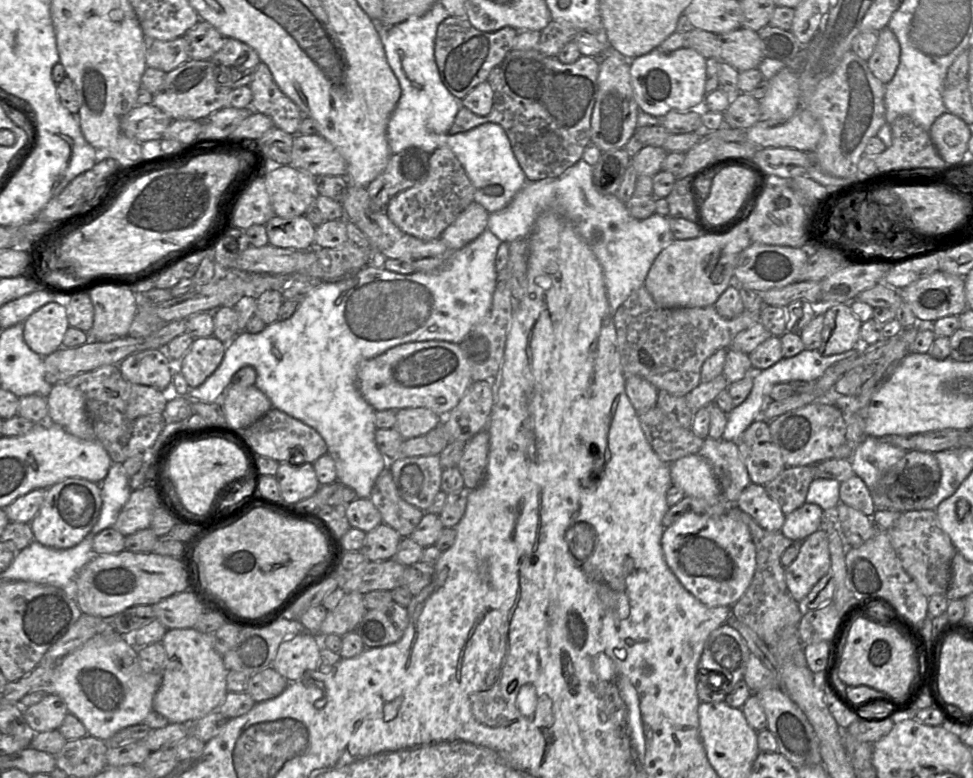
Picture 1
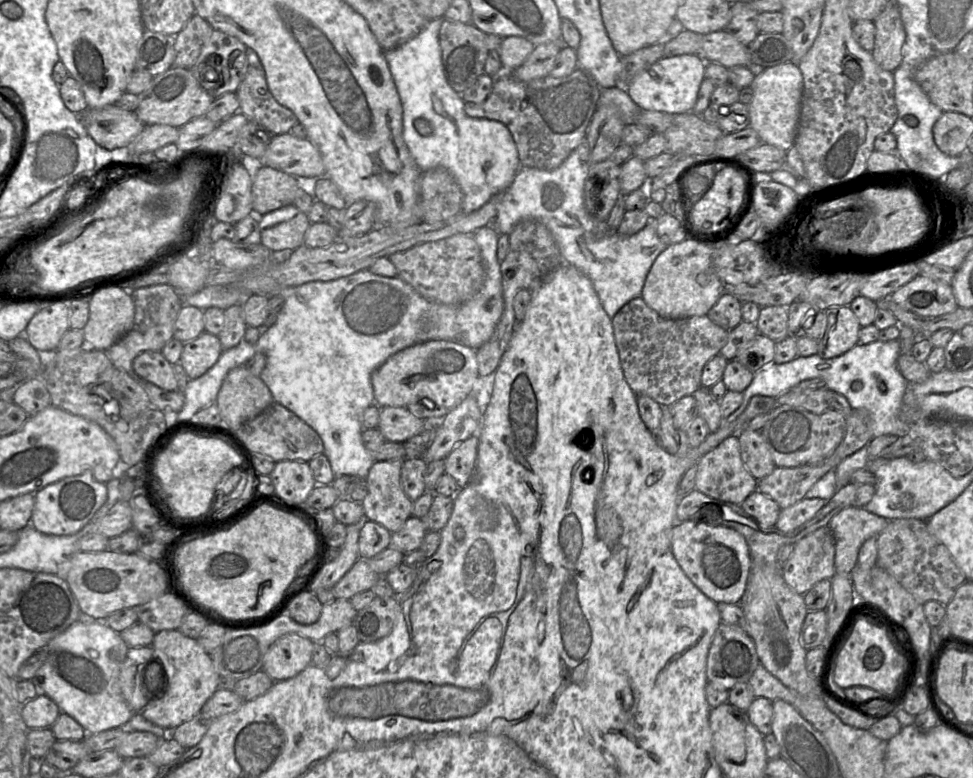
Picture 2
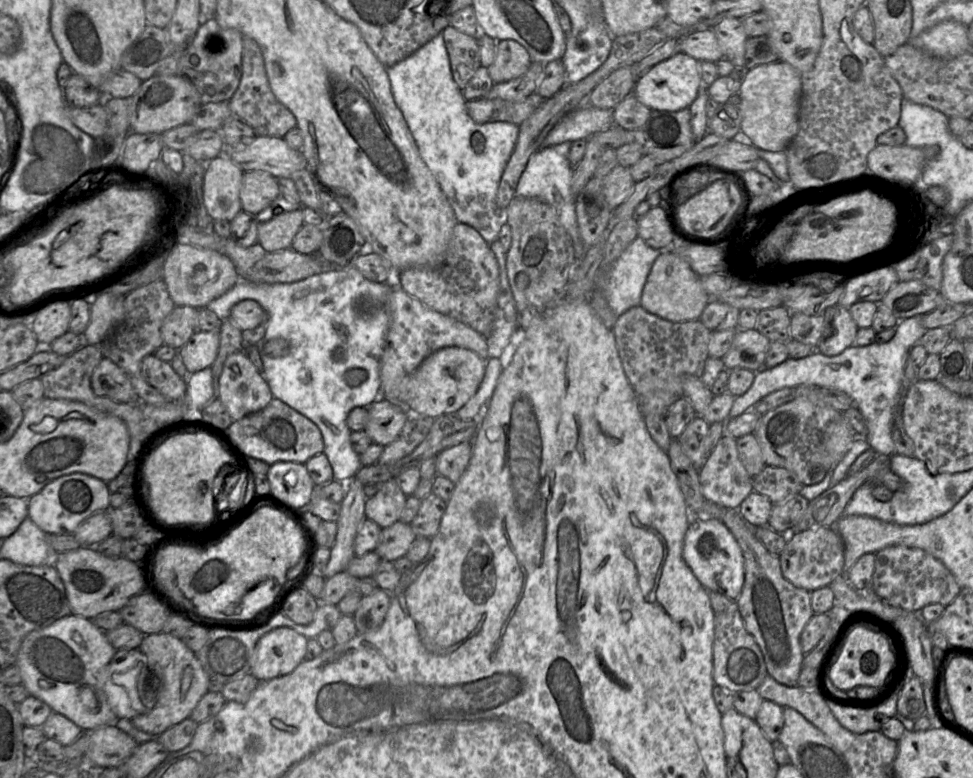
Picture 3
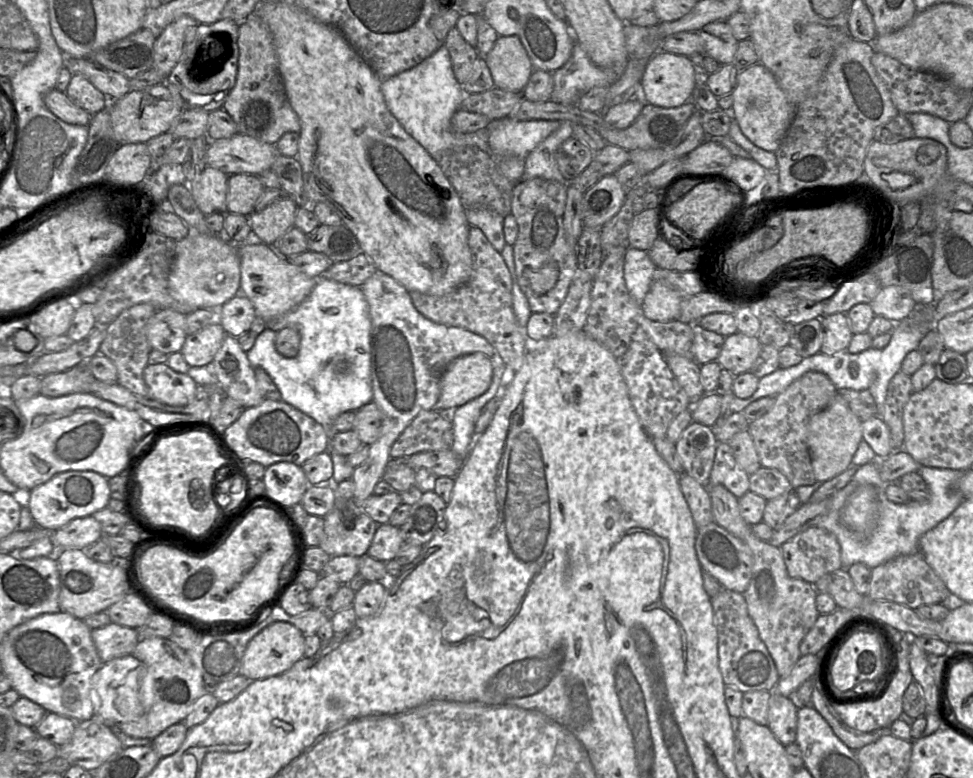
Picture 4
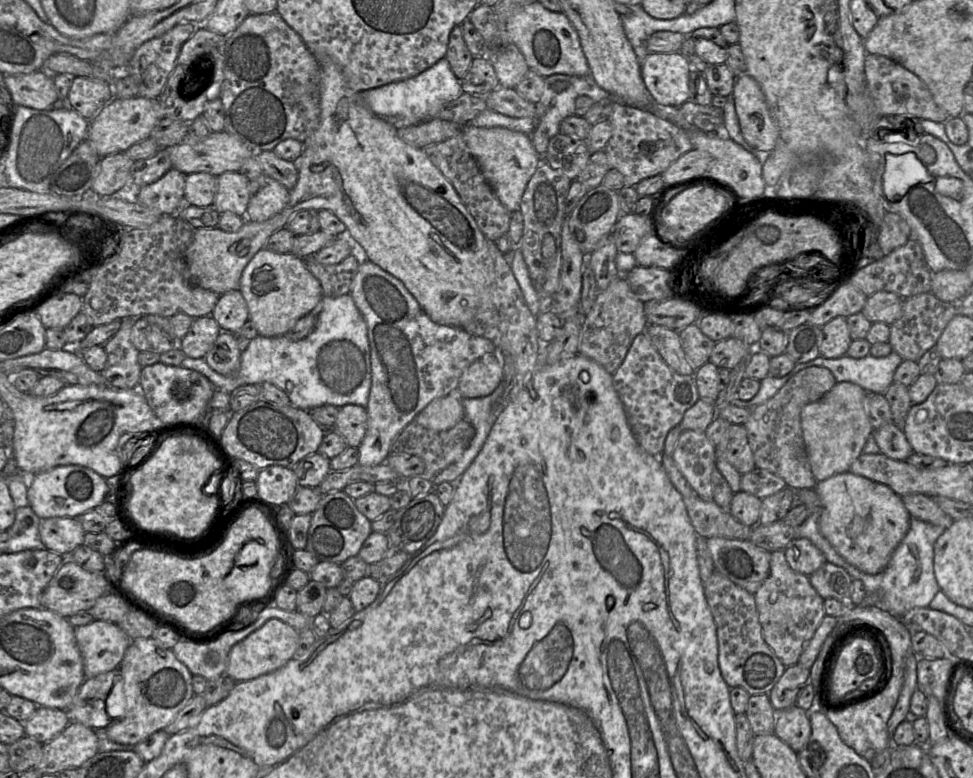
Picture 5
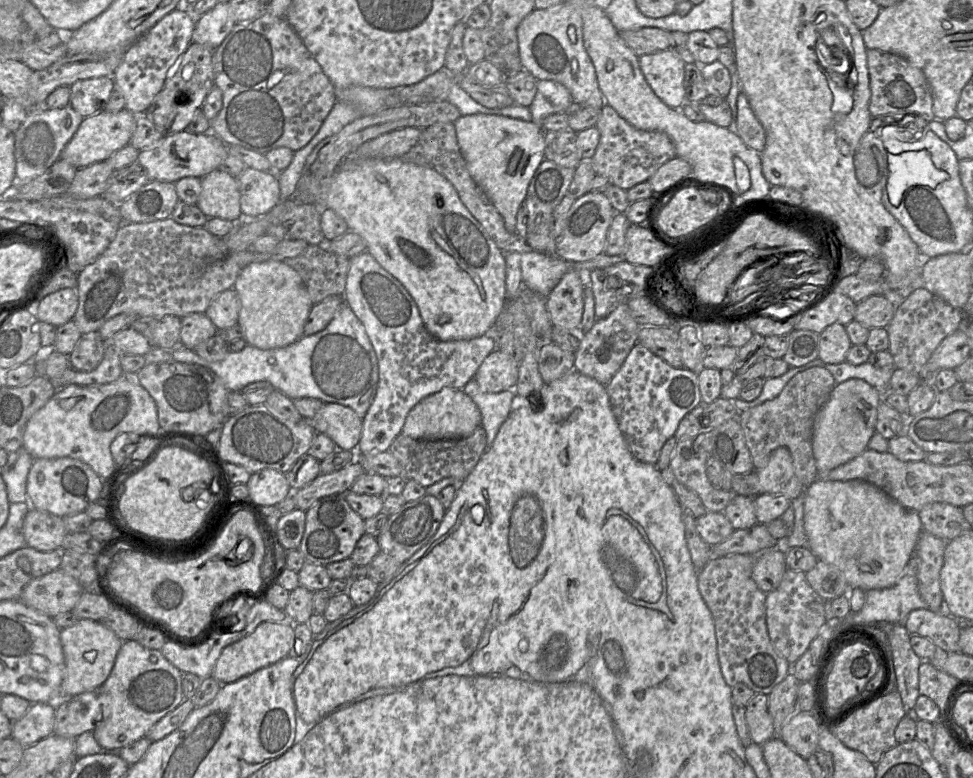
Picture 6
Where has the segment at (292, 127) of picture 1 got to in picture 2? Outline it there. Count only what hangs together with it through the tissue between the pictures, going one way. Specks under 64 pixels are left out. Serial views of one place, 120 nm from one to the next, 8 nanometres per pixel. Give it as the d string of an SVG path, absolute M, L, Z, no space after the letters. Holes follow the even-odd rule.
M249 48L247 61L245 76L236 91L239 112L272 134L288 133L298 122L296 115L273 97L268 88L264 67L257 53Z

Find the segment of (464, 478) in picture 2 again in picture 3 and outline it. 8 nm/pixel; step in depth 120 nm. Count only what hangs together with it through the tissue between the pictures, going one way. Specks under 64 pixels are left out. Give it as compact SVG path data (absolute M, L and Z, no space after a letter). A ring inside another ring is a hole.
M466 441L441 451L436 456L437 474L456 484L468 467L472 449L472 441Z

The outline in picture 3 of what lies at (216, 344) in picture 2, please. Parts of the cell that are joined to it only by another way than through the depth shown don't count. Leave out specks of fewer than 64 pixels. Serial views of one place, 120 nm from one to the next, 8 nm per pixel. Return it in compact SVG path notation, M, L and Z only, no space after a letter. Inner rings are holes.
M220 329L196 331L178 350L189 374L211 368L220 346Z

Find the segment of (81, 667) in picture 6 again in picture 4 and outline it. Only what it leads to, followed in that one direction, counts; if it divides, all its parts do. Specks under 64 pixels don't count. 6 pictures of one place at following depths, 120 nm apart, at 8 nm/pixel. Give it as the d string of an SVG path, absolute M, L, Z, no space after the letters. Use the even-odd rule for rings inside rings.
M113 622L92 629L91 635L103 663L132 654L140 640L136 629Z

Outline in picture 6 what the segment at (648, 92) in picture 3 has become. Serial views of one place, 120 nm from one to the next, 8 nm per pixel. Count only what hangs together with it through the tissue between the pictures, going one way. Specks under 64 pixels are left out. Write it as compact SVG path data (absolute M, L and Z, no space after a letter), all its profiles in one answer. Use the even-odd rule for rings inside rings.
M674 49L639 56L639 66L650 88L670 108L677 108L686 97L685 62Z

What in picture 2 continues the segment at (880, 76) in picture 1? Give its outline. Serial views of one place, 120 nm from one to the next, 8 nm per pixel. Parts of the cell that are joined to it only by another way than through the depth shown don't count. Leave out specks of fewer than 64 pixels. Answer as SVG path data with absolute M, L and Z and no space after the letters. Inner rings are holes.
M897 5L888 6L873 21L876 33L872 55L879 67L894 72L902 62L906 32Z

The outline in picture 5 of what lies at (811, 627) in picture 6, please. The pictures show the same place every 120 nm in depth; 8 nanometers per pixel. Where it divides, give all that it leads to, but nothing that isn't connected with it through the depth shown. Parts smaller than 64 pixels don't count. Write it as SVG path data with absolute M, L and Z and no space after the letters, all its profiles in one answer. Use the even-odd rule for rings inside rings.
M783 550L771 552L769 575L754 598L765 642L786 667L797 664L826 616L824 599L812 587L809 576L791 569Z

